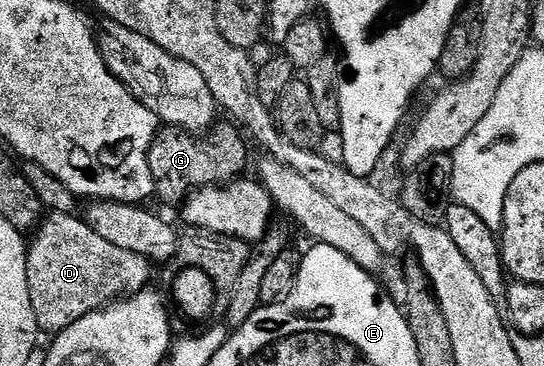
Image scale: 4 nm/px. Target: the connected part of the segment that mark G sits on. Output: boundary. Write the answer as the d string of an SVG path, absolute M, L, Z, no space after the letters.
M227 120L212 126L202 136L179 130L176 126L163 126L147 153L149 172L155 181L154 197L167 206L178 207L192 192L202 190L204 186L225 186L236 181L247 166L246 141L240 127Z

